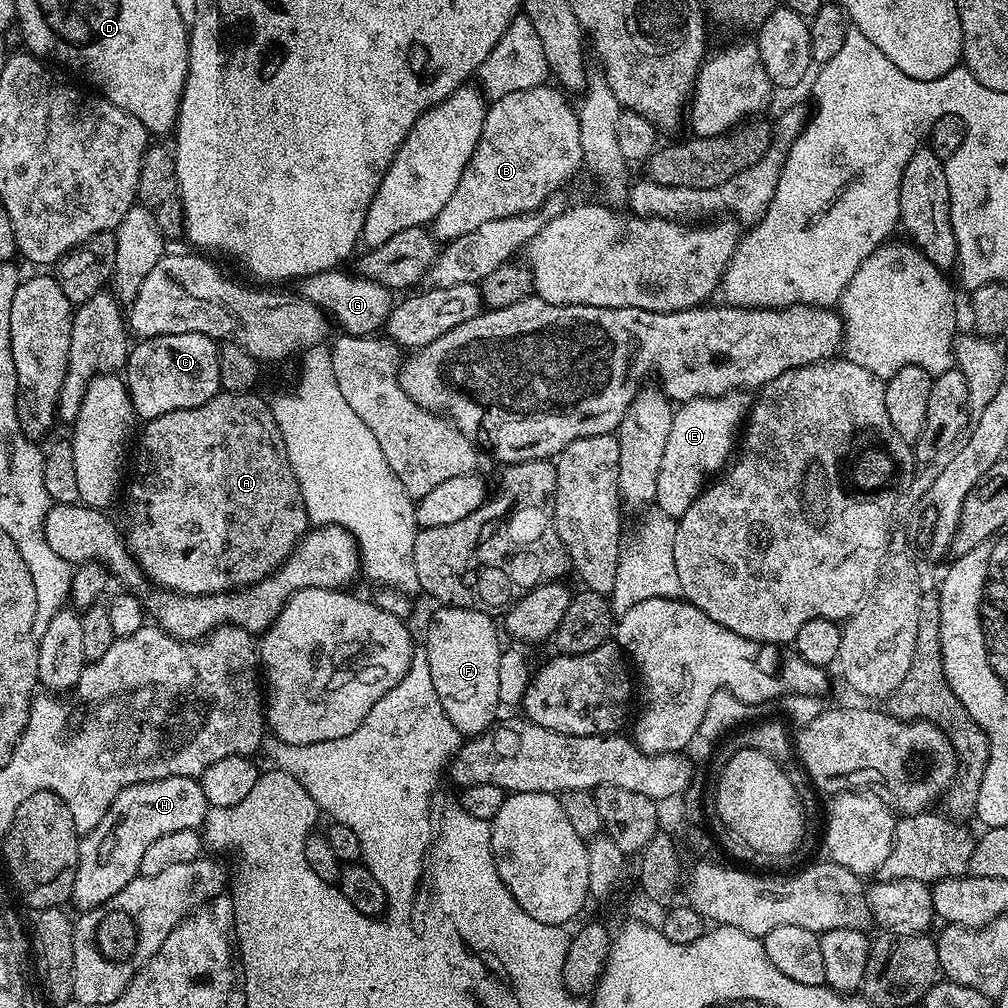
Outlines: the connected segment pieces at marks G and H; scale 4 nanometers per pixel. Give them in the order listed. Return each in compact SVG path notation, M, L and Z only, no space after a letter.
M343 269L320 271L318 274L303 276L296 282L297 295L314 302L315 305L329 314L329 317L338 322L343 333L366 336L377 333L387 323L394 307L393 291L366 279L359 274L344 272Z
M175 776L145 784L135 784L118 794L102 822L80 841L80 861L76 867L72 900L80 910L91 910L105 904L140 875L142 856L150 842L174 830L199 829L210 805L199 779Z

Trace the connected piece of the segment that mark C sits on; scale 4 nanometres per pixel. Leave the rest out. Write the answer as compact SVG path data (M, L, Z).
M166 334L139 341L131 349L126 365L126 383L137 417L147 422L174 410L202 406L220 387L220 350L206 334Z

